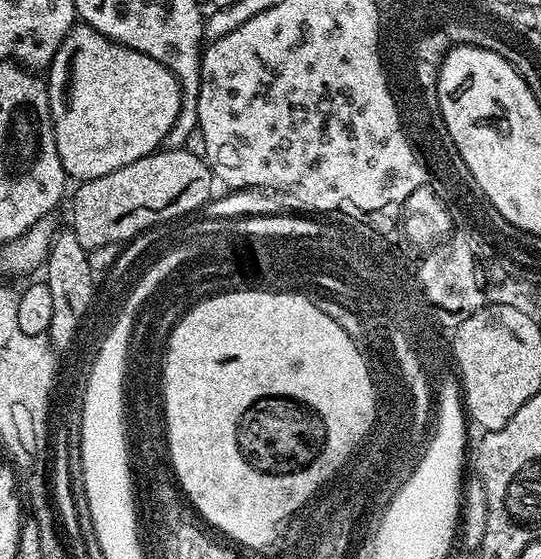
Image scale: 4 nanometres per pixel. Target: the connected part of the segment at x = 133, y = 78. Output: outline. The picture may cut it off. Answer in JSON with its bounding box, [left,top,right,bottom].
[46,25,180,181]

